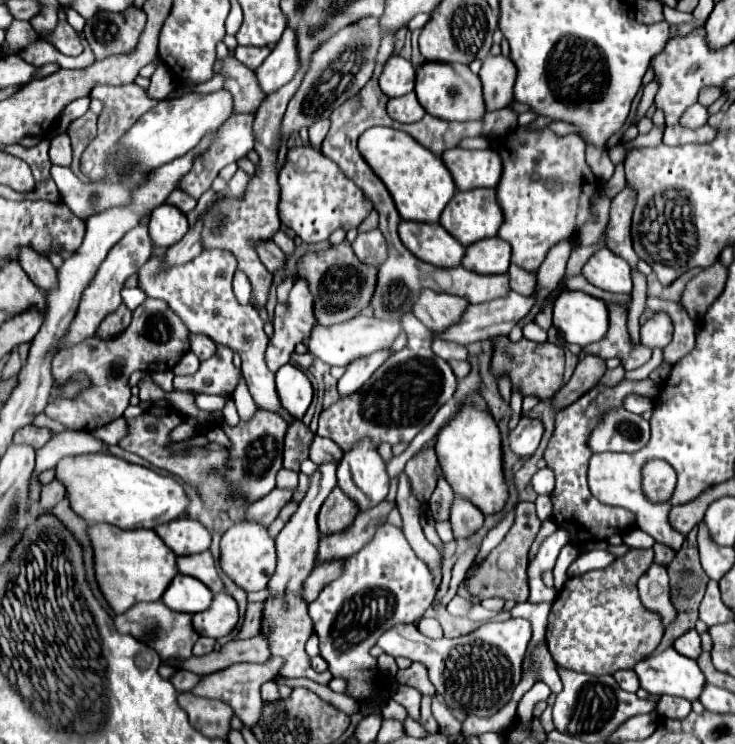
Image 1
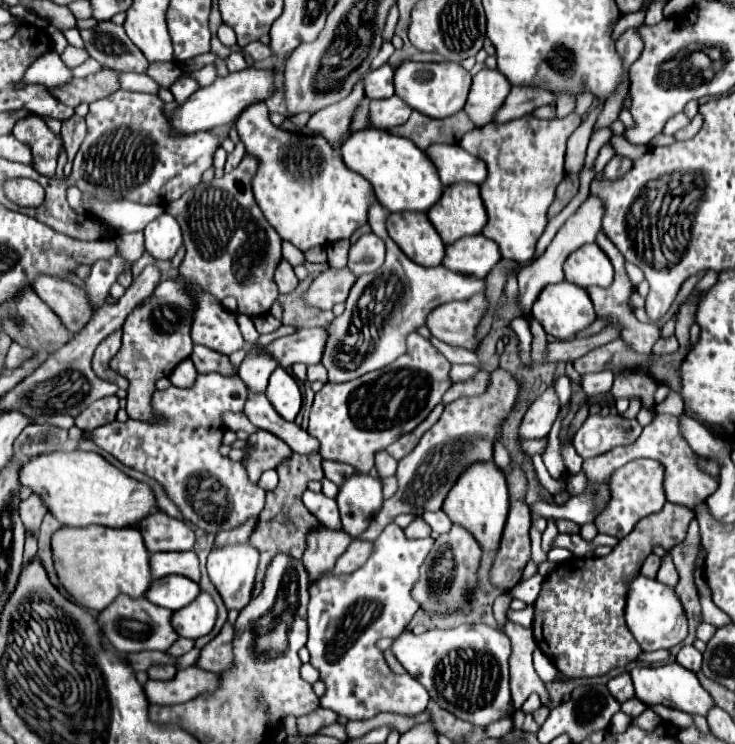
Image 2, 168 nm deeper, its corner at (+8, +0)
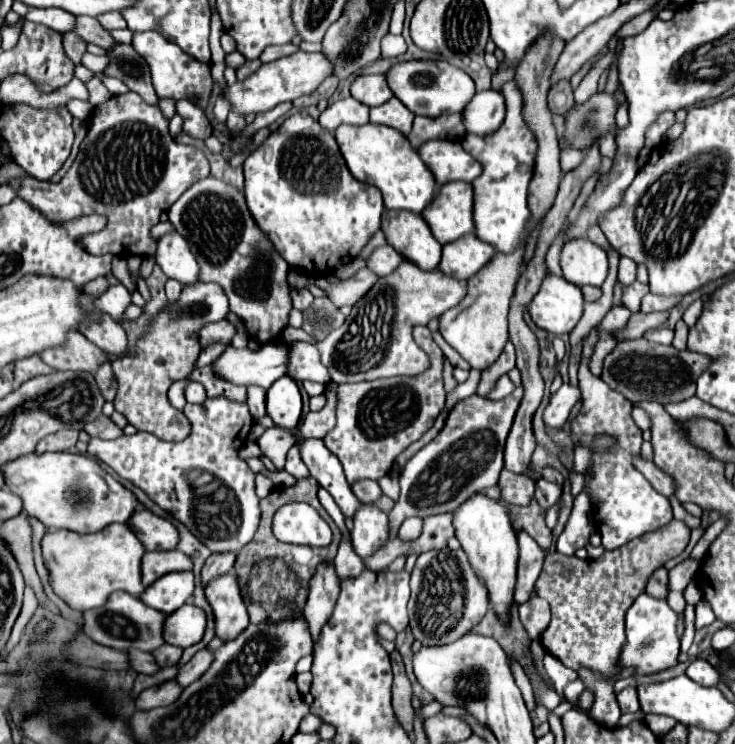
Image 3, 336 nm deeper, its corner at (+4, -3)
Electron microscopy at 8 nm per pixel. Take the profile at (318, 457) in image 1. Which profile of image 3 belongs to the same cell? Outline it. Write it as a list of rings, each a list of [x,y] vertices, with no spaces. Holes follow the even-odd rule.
[[[366,478],[362,482],[354,482],[352,492],[360,502],[376,502],[382,494],[378,482],[376,480],[366,480]]]

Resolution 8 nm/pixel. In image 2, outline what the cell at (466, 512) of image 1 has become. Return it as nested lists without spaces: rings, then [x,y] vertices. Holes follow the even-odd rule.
[[[452,525],[450,533],[440,535],[434,541],[432,551],[420,567],[420,579],[412,587],[412,597],[430,619],[470,613],[474,591],[478,589],[480,557],[480,545],[476,543],[476,539],[472,539],[472,535],[468,535],[468,531],[464,531],[464,527]]]

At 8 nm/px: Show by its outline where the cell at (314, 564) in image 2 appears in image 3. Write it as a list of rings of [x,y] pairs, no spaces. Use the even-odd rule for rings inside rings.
[[[328,562],[328,566],[318,566],[316,574],[308,582],[308,600],[304,608],[304,616],[314,640],[320,634],[320,628],[328,622],[338,592],[340,592],[340,582],[338,582],[334,562]]]

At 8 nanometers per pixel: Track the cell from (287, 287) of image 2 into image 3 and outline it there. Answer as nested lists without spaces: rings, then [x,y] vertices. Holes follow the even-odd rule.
[[[292,288],[290,290],[290,298],[292,298],[292,306],[298,308],[298,310],[306,310],[314,300],[314,296],[306,288],[300,288],[300,290]]]

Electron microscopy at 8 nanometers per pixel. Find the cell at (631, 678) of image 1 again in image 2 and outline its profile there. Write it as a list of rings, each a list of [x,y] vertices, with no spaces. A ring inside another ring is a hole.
[[[622,673],[622,675],[614,677],[614,679],[610,679],[610,681],[608,681],[608,689],[610,689],[612,697],[614,697],[616,701],[620,701],[620,703],[624,703],[624,701],[628,701],[628,699],[634,697],[632,679],[630,679],[628,673]]]

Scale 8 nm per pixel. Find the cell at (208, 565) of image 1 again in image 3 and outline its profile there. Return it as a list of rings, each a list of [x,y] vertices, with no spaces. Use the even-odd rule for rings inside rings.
[[[168,550],[168,552],[146,552],[142,558],[142,582],[144,586],[150,586],[158,578],[170,572],[182,572],[192,570],[192,560],[180,552],[180,550]]]

